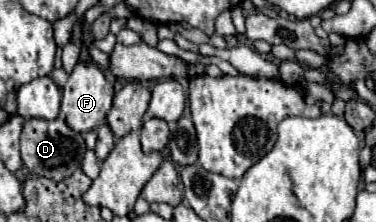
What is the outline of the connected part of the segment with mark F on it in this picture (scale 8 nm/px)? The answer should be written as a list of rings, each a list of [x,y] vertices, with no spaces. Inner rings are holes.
[[[77,63],[69,75],[67,85],[63,87],[61,113],[65,115],[65,121],[73,131],[85,133],[97,127],[105,119],[107,111],[111,109],[111,99],[113,99],[113,89],[107,83],[103,71],[95,63]]]

